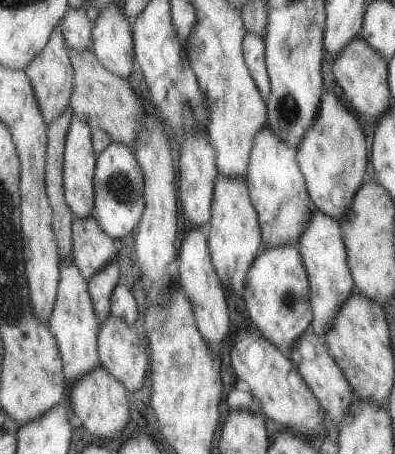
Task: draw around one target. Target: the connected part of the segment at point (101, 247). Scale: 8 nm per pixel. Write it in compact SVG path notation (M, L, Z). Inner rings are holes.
M75 216L72 225L72 260L85 279L117 257L115 240L101 229L95 216Z

